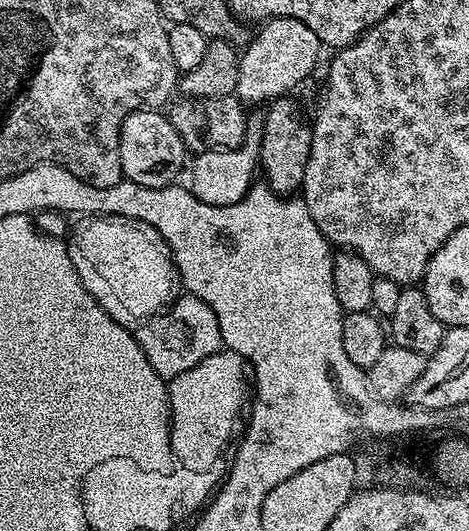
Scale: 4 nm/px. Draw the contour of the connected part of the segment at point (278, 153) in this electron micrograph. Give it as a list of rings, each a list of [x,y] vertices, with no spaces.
[[[289,95],[274,99],[266,108],[263,135],[260,138],[259,165],[264,180],[278,196],[294,194],[301,186],[302,177],[306,173],[307,159],[310,158],[311,135],[313,134],[311,119],[306,115],[302,105]]]

